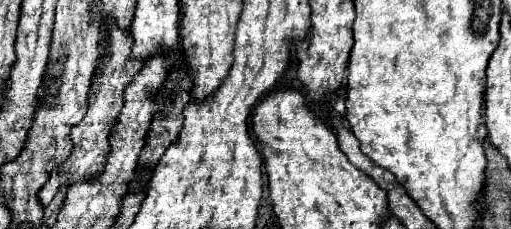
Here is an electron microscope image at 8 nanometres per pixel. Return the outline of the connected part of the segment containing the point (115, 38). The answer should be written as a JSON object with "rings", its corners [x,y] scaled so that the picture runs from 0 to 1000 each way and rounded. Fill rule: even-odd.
{"rings":[[[211,105],[211,218],[207,218],[207,253],[204,253],[204,297],[200,323],[188,332],[184,367],[180,367],[180,410],[176,410],[176,454],[172,454],[172,489],[164,507],[164,524],[141,559],[141,672],[133,681],[133,699],[125,707],[121,734],[106,742],[94,777],[94,795],[86,803],[86,821],[74,838],[74,882],[78,900],[94,900],[106,865],[106,847],[117,830],[117,812],[141,812],[164,777],[188,777],[204,725],[207,725],[207,681],[215,655],[215,576],[231,524],[231,498],[243,463],[243,384],[258,358],[258,341],[278,306],[278,271],[274,262],[258,262],[254,253],[254,210],[258,210],[258,148],[247,131],[227,122],[227,105]]]}

